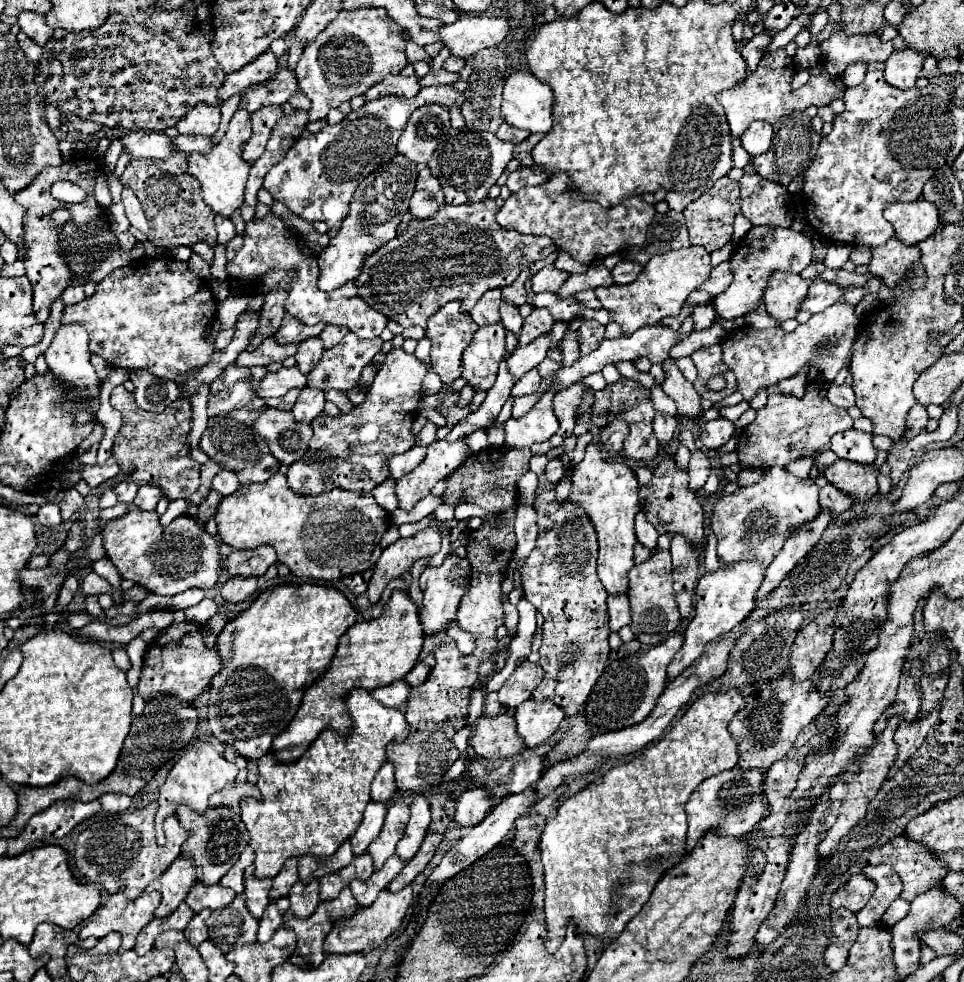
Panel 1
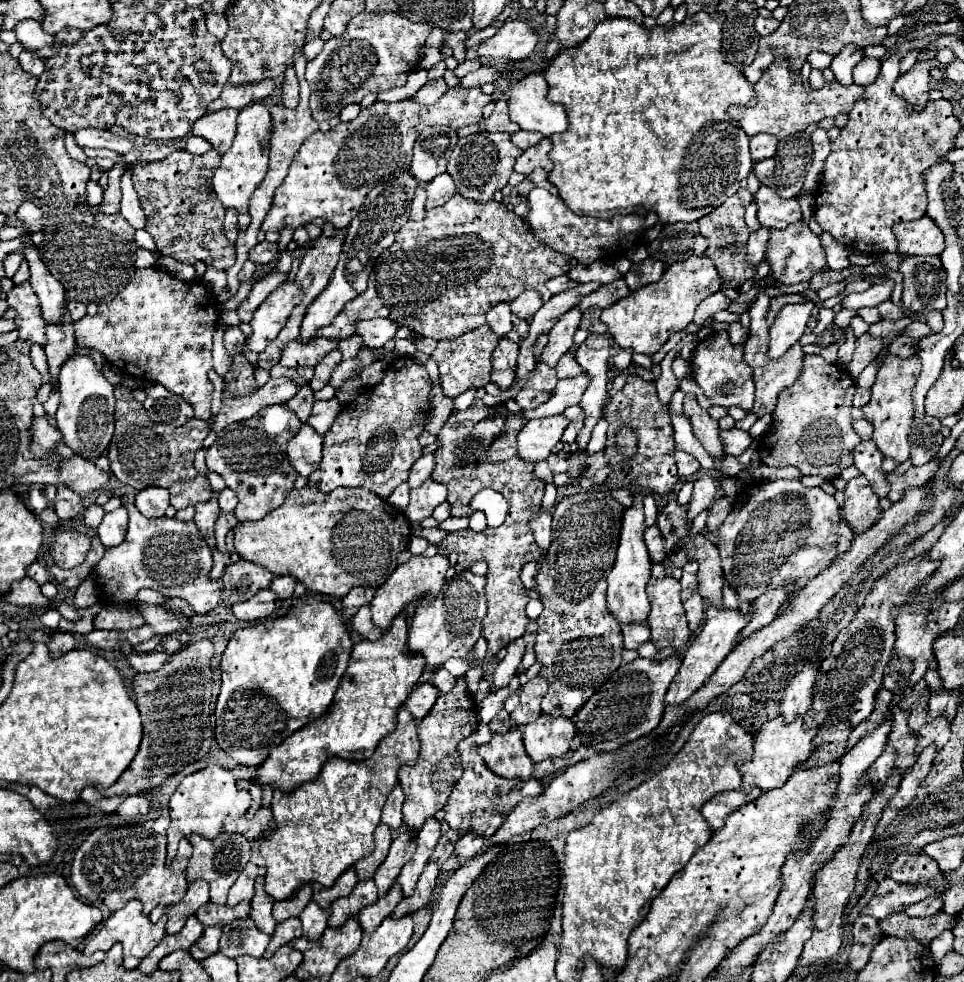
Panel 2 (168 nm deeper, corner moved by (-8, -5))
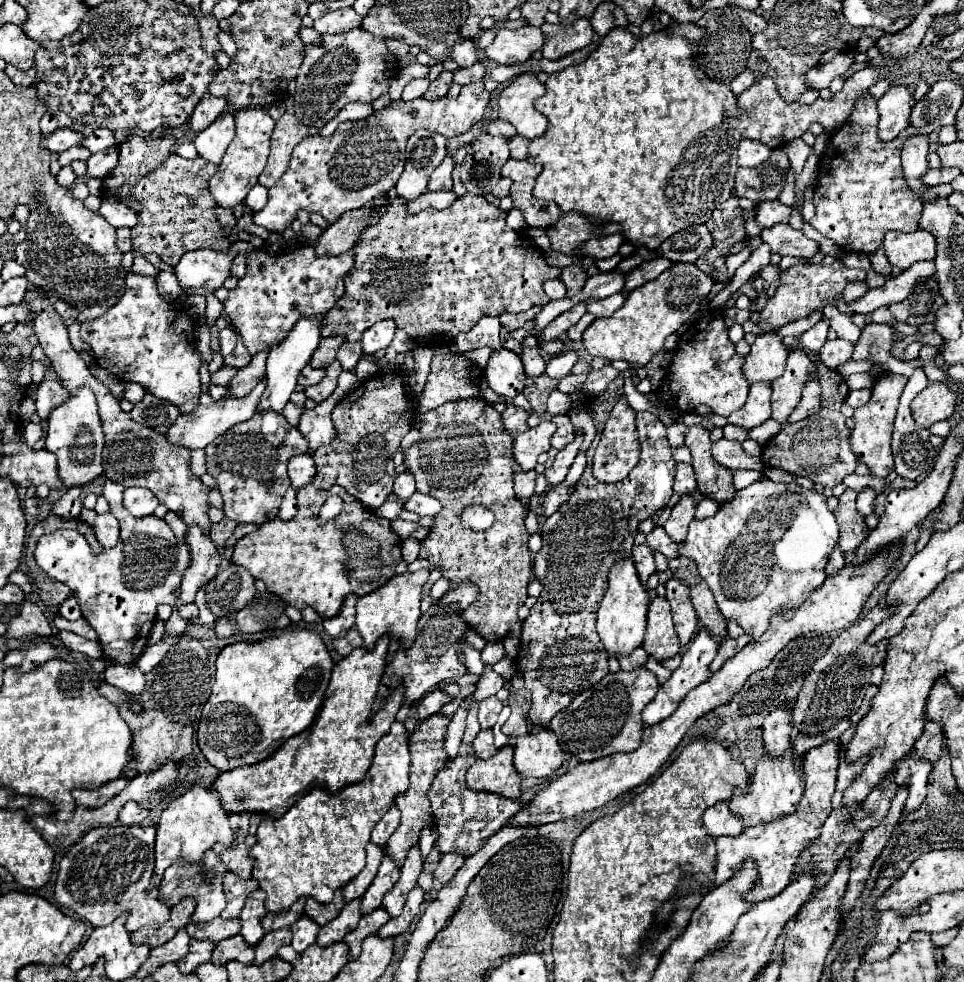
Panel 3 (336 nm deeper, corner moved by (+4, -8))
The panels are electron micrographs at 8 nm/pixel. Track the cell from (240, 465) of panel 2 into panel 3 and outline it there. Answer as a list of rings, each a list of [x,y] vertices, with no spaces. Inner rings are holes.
[[[276,411],[256,413],[252,419],[230,427],[206,447],[208,473],[218,481],[224,497],[224,515],[238,523],[262,525],[278,515],[282,497],[290,487],[286,471],[294,455],[310,453],[304,435]]]

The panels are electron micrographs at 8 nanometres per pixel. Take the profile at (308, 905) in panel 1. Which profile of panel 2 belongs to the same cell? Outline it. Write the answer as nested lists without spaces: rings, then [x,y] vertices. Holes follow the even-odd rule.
[[[314,900],[308,902],[308,906],[300,912],[300,920],[302,920],[302,936],[308,940],[318,940],[324,932],[324,928],[328,926],[328,910],[320,908]]]

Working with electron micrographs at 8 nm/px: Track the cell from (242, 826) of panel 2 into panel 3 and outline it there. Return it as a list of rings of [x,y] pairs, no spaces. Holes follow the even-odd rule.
[[[246,837],[242,845],[232,845],[232,847],[212,847],[212,851],[222,859],[222,863],[226,865],[226,869],[230,873],[236,873],[240,879],[250,879],[250,871],[252,871],[252,859],[248,857],[250,855],[250,849],[254,847],[256,843],[256,837]]]

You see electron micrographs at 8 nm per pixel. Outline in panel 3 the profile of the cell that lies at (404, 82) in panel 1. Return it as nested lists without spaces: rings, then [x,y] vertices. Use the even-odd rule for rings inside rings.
[[[442,71],[434,81],[432,81],[432,85],[430,85],[430,89],[426,91],[426,95],[424,95],[424,99],[440,99],[440,97],[444,97],[446,93],[448,93],[448,89],[450,89],[450,85],[452,85],[452,71]]]

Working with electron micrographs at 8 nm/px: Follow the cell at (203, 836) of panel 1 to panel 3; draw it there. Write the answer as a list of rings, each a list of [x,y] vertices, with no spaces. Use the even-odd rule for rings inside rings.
[[[208,851],[208,855],[204,857],[204,863],[202,865],[188,865],[188,863],[174,863],[158,891],[160,891],[160,901],[166,903],[168,907],[174,907],[178,901],[182,901],[184,897],[190,897],[196,901],[196,911],[192,915],[192,923],[200,923],[200,921],[210,921],[214,917],[218,917],[222,913],[222,909],[226,907],[226,899],[224,899],[224,893],[222,893],[222,879],[224,879],[224,873],[226,873],[226,867],[224,863],[216,857],[214,851]]]

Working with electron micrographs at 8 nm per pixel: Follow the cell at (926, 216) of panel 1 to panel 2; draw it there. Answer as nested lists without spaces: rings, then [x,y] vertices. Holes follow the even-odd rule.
[[[930,216],[898,222],[894,224],[894,234],[898,238],[898,252],[904,256],[938,256],[944,250],[944,234]]]

